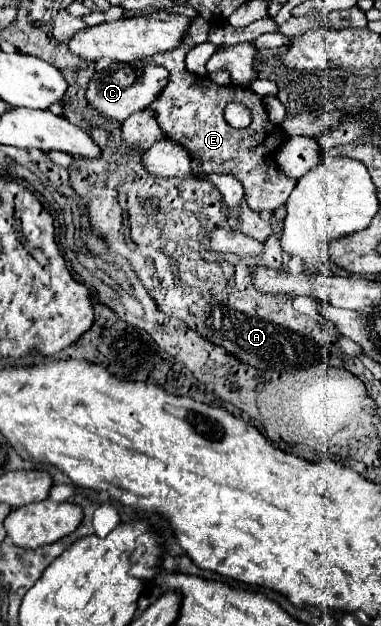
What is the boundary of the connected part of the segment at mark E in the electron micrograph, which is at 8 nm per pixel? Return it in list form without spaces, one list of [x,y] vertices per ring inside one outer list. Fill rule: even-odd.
[[[196,16],[192,20],[192,28],[188,28],[188,36],[184,36],[184,44],[180,48],[158,52],[158,56],[148,58],[148,62],[164,66],[168,70],[168,86],[160,92],[160,96],[148,106],[162,132],[190,154],[192,160],[200,162],[200,168],[206,174],[232,174],[236,176],[246,192],[246,202],[256,212],[272,212],[280,208],[290,192],[294,190],[294,180],[284,176],[278,168],[270,166],[268,158],[274,158],[276,150],[284,144],[284,130],[280,126],[272,126],[268,122],[268,116],[264,112],[264,106],[260,102],[260,96],[250,92],[250,88],[240,86],[218,86],[208,78],[192,76],[192,72],[186,70],[186,62],[180,62],[186,58],[186,52],[200,42],[206,42],[210,24],[202,20],[202,16]],[[186,50],[186,52],[180,52]],[[230,102],[244,104],[250,110],[252,122],[244,130],[232,128],[224,120],[224,108]]]

